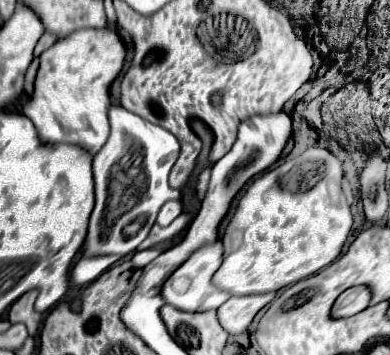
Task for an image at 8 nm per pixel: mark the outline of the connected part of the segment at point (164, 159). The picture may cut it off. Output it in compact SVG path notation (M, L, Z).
M110 107L108 141L92 157L96 207L90 215L90 227L88 237L82 245L82 257L126 255L146 239L150 227L156 223L158 209L168 199L179 199L182 196L181 190L168 187L168 173L176 163L178 153L180 145L170 131L152 125L142 117L136 117L124 107Z

